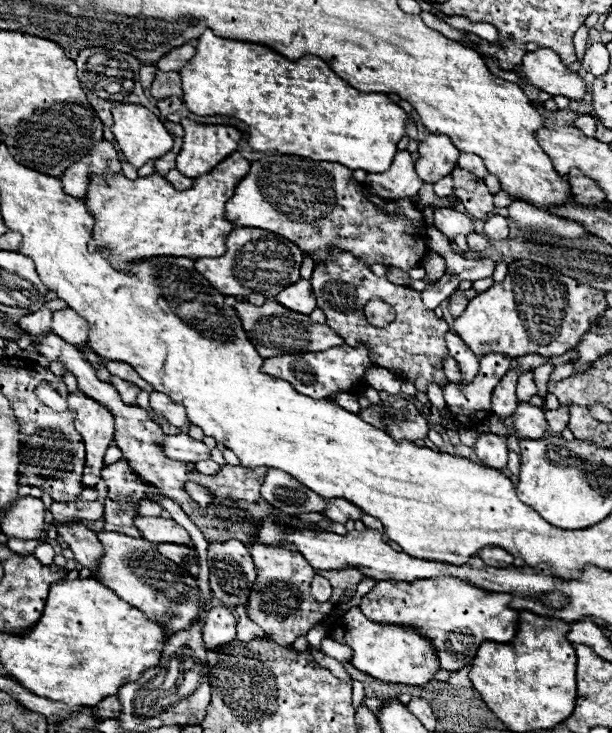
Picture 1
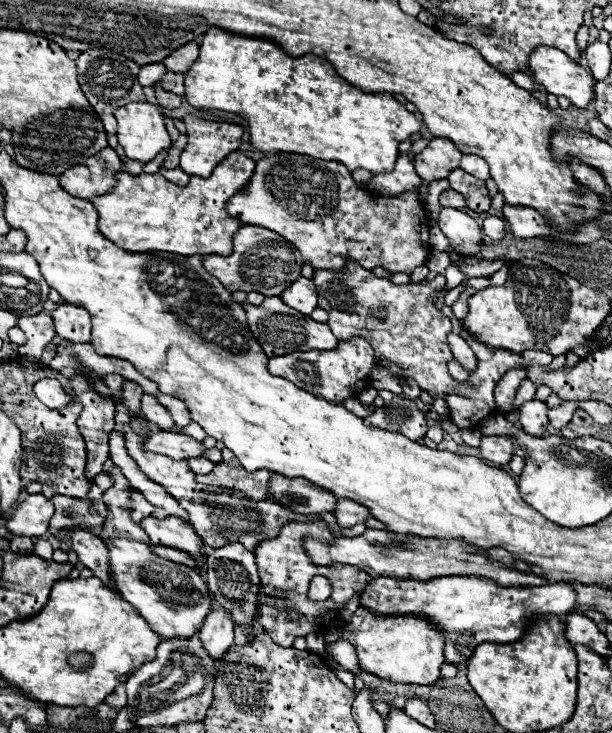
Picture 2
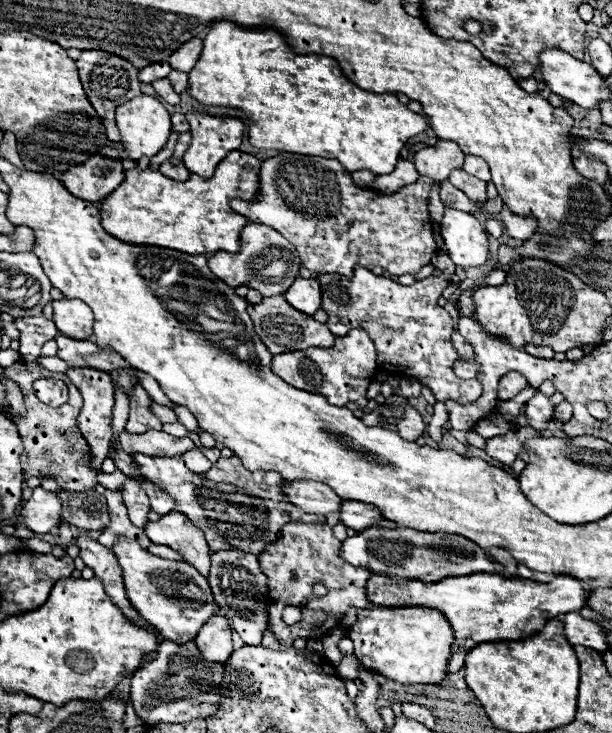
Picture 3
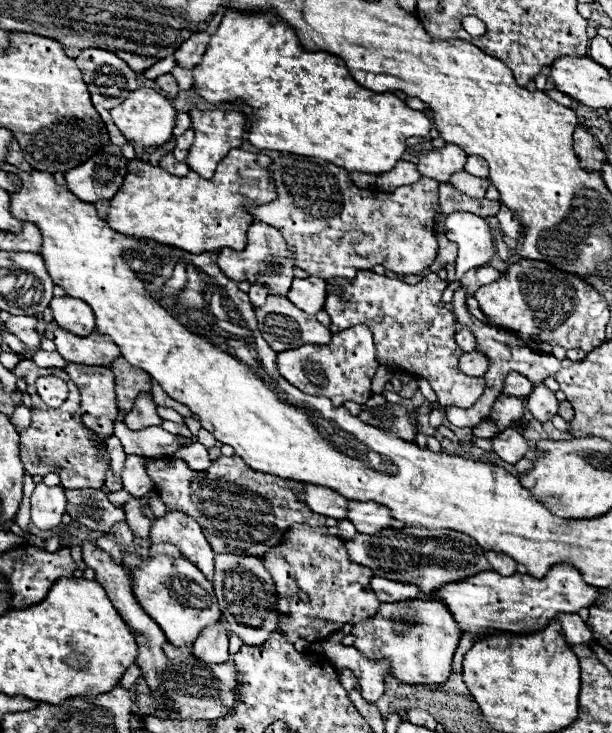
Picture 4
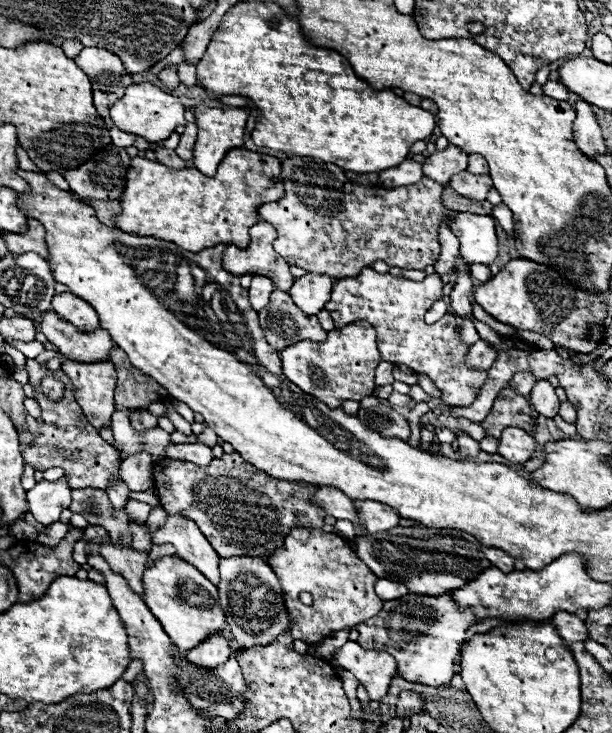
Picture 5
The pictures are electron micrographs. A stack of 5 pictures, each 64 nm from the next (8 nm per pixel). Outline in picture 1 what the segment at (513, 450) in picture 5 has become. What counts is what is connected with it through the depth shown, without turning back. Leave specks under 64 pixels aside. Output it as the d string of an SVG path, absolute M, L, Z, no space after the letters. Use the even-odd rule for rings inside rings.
M496 434L478 436L474 444L474 452L484 466L490 466L494 470L502 470L508 462L508 446L504 436L496 436Z

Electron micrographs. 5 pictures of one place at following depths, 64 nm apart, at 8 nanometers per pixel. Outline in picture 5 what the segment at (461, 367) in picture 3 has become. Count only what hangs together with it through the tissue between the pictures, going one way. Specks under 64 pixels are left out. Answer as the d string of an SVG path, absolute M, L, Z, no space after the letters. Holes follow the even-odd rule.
M478 340L476 344L470 346L470 350L466 354L466 366L474 368L474 370L488 370L494 362L494 354L496 352L486 342Z

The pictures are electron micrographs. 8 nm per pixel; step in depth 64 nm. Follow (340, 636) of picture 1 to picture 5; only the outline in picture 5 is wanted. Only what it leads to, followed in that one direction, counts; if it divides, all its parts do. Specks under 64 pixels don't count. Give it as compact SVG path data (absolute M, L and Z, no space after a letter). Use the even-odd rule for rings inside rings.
M408 594L398 600L384 602L384 608L374 618L356 626L360 632L358 644L364 650L382 650L396 658L398 676L426 686L442 686L454 676L454 658L460 652L466 630L474 624L470 610L458 610L448 594L424 596Z

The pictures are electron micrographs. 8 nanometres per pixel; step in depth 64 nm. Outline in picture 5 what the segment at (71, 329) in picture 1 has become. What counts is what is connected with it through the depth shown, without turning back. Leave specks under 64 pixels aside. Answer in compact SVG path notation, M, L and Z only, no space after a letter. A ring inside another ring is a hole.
M64 292L64 294L56 294L52 298L52 310L66 322L70 322L74 328L78 328L80 332L92 332L96 328L100 328L98 324L98 316L96 310L84 302L82 298Z

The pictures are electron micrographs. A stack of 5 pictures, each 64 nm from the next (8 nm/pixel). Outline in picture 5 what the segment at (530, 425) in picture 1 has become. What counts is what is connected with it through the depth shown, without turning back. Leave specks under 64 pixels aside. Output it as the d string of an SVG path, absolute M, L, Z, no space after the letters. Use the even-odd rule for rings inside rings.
M538 380L530 392L530 406L544 418L554 418L558 414L560 400L554 394L554 388L546 380Z

